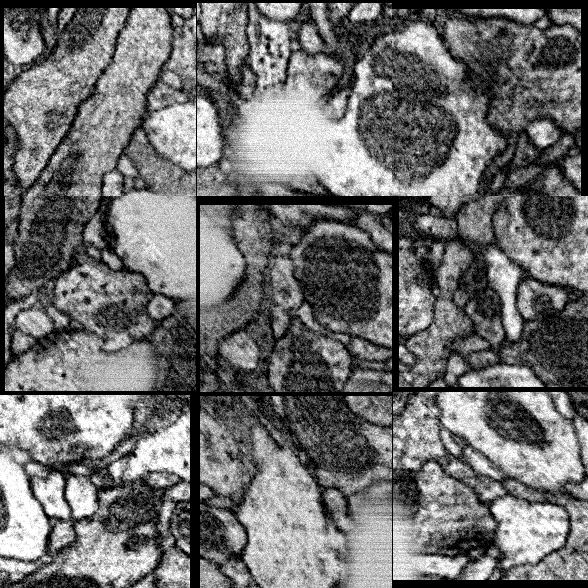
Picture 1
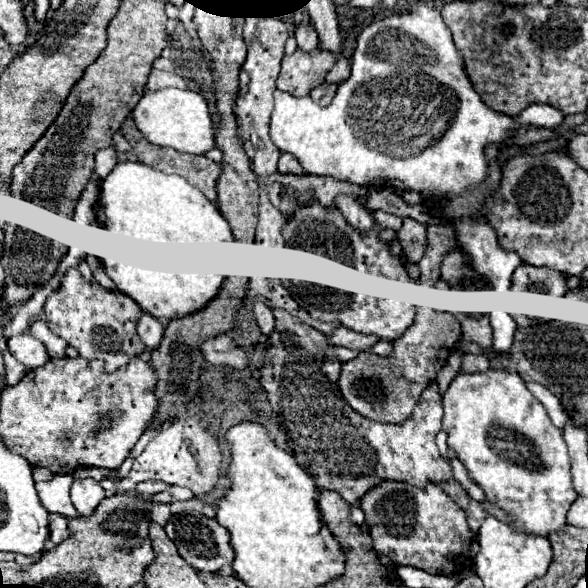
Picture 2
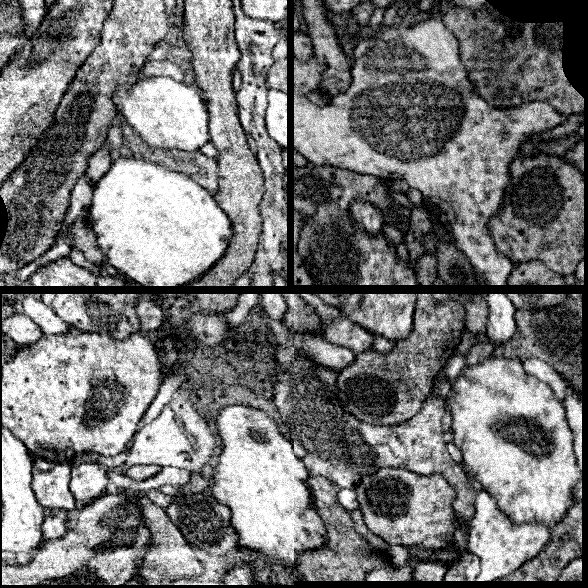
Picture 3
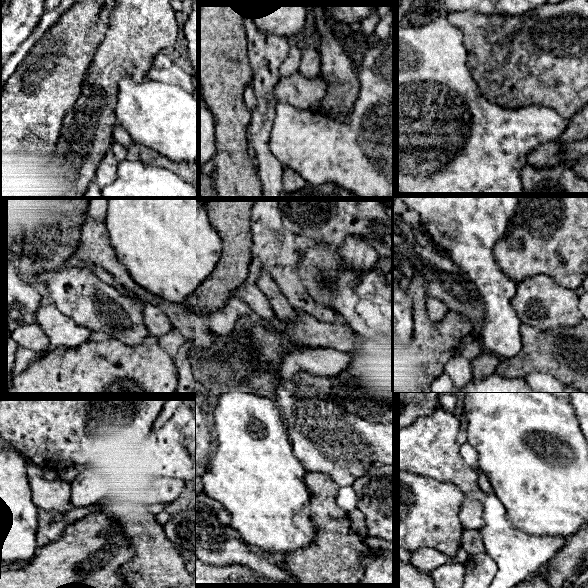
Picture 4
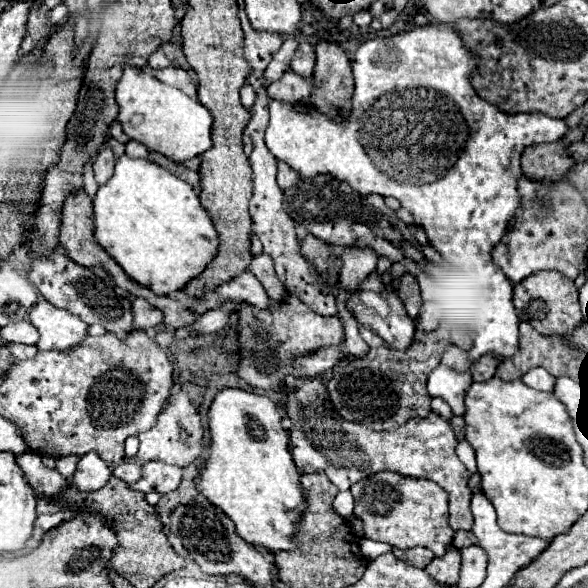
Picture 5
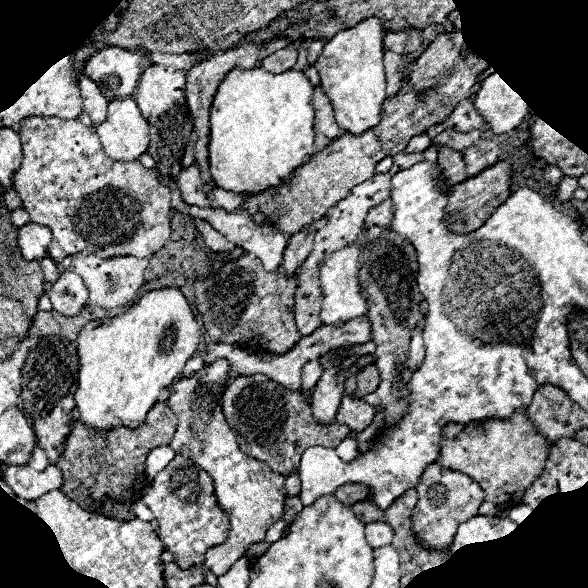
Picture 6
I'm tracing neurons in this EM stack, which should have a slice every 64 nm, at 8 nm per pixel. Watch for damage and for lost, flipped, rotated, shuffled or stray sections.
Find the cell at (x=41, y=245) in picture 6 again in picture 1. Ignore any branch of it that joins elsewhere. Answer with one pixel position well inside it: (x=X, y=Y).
(x=81, y=493)

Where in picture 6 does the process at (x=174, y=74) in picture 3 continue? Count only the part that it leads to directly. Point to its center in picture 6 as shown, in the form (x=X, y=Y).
(x=394, y=73)

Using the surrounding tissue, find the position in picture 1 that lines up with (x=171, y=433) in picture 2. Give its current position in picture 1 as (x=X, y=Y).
(x=170, y=419)

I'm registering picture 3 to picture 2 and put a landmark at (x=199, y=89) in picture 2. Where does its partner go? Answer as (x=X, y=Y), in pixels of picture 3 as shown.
(x=193, y=81)

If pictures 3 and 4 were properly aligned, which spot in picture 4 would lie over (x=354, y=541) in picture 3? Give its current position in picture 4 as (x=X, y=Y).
(x=356, y=543)

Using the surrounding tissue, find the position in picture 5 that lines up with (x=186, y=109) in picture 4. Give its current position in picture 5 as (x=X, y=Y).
(x=185, y=110)

